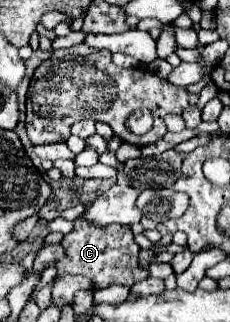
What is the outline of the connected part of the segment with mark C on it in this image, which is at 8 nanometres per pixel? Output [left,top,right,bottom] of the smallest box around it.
[57,219,149,289]

